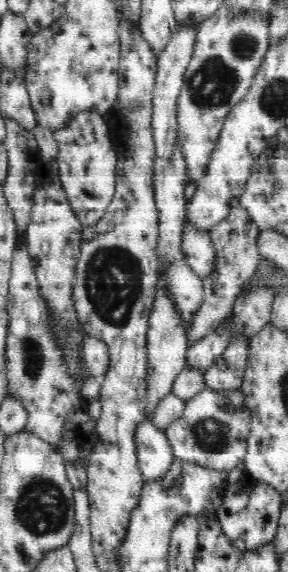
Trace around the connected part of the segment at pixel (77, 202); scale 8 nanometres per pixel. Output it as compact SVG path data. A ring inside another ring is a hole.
M83 110L61 130L55 130L53 137L59 143L57 166L60 184L67 195L75 216L84 226L93 228L105 216L114 197L117 178L118 154L111 143L109 129L104 116L94 110Z

